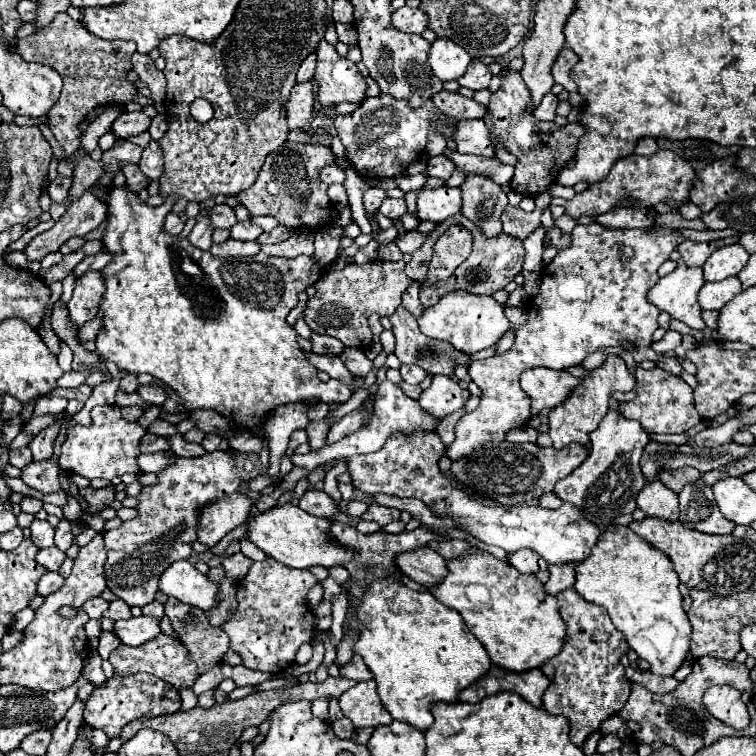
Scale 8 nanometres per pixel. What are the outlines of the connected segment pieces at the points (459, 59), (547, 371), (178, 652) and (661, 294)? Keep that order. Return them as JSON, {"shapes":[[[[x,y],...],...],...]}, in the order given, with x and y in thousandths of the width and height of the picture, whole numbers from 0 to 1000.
{"shapes":[[[[578,50],[570,58],[567,74],[565,74],[565,85],[570,87],[573,98],[586,108],[610,103],[620,82],[623,82],[623,74],[612,63],[607,63],[607,58],[591,50]]],[[[702,487],[689,495],[689,513],[702,526],[702,563],[713,563],[710,548],[721,540],[734,540],[745,532],[758,511],[766,508],[766,500],[745,489],[729,487]]],[[[205,841],[202,847],[194,847],[192,852],[187,854],[165,854],[160,852],[157,857],[152,857],[144,868],[144,876],[149,878],[149,886],[152,892],[163,894],[163,892],[181,892],[181,889],[194,889],[194,892],[202,892],[224,905],[229,905],[234,913],[239,910],[250,910],[255,907],[255,902],[261,899],[261,889],[258,889],[258,878],[253,878],[250,868],[247,868],[247,860],[242,857],[242,852],[226,841]]],[[[898,344],[896,354],[872,368],[858,384],[856,397],[874,413],[882,413],[890,423],[901,423],[917,437],[930,437],[933,426],[927,423],[927,407],[922,399],[922,386],[930,376],[927,354],[914,354]]]]}

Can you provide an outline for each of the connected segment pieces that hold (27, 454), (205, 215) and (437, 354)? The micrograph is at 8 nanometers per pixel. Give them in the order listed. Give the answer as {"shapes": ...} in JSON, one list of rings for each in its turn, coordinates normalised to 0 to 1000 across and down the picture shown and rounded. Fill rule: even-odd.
{"shapes":[[[[25,593],[25,595],[15,595],[12,598],[12,614],[22,616],[22,619],[33,619],[33,614],[44,611],[44,601],[38,593]]],[[[266,275],[266,280],[261,283],[261,296],[253,304],[253,310],[247,312],[250,320],[266,331],[276,331],[282,325],[279,320],[279,310],[282,310],[282,299],[279,299],[279,278],[276,275]]],[[[528,405],[515,418],[515,423],[520,429],[517,439],[522,442],[522,471],[530,476],[530,481],[552,481],[565,495],[589,495],[589,497],[599,497],[599,492],[602,492],[604,484],[620,487],[623,474],[618,468],[602,463],[597,455],[591,455],[586,450],[575,450],[575,447],[567,447],[560,439],[554,439],[554,431],[552,431],[549,418],[536,405]]]]}

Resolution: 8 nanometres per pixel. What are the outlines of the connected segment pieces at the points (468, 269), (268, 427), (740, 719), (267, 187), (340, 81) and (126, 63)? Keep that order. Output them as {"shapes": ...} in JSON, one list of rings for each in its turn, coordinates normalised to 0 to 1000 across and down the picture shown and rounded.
{"shapes":[[[[610,280],[586,291],[583,296],[578,296],[578,304],[570,307],[570,317],[578,317],[589,304],[591,299],[599,299],[599,296],[607,296],[607,299],[615,299],[618,304],[626,307],[626,333],[623,339],[602,357],[602,362],[591,370],[581,370],[570,378],[560,378],[557,386],[554,386],[554,397],[557,397],[557,405],[565,407],[565,405],[573,405],[575,399],[581,399],[583,392],[589,392],[591,386],[602,386],[602,384],[618,384],[618,386],[628,386],[628,389],[652,389],[657,384],[665,384],[687,360],[689,360],[689,352],[692,352],[692,341],[694,341],[694,331],[692,331],[692,320],[681,312],[673,312],[673,310],[660,310],[655,315],[644,315],[634,299],[628,299],[623,291],[618,291]]],[[[401,532],[396,534],[377,534],[369,537],[366,542],[358,545],[353,553],[351,563],[351,577],[356,579],[356,593],[358,593],[358,616],[356,616],[356,630],[364,630],[369,624],[369,608],[380,595],[380,585],[385,571],[403,566],[409,561],[406,556],[406,537]]],[[[940,907],[930,918],[930,931],[948,952],[970,960],[972,966],[983,966],[991,960],[985,929],[980,926],[978,913],[967,907]]],[[[377,188],[351,209],[340,241],[313,257],[313,265],[335,286],[364,286],[374,299],[388,304],[417,304],[438,294],[438,272],[433,262],[433,243],[422,238],[425,222],[440,217],[440,201],[427,190]]],[[[425,53],[419,66],[419,93],[417,93],[417,108],[419,108],[419,127],[427,140],[440,140],[451,135],[480,135],[480,122],[485,116],[483,103],[475,98],[472,87],[446,74],[443,61],[438,61],[433,53]]],[[[78,19],[57,42],[41,45],[22,56],[25,71],[36,82],[54,82],[60,87],[73,90],[83,103],[83,119],[73,143],[65,148],[65,169],[73,183],[83,193],[86,204],[97,204],[104,196],[107,185],[107,161],[115,148],[128,140],[149,138],[149,135],[176,135],[181,127],[181,116],[168,106],[168,95],[173,87],[173,74],[179,69],[176,56],[160,53],[136,53],[115,42],[107,29],[97,26],[91,19]]]]}

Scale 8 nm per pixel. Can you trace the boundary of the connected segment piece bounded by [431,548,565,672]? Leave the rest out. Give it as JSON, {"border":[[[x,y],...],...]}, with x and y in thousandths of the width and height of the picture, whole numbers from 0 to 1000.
{"border":[[[634,725],[591,741],[591,754],[591,762],[570,778],[570,786],[612,815],[655,878],[676,889],[694,889],[713,884],[718,873],[729,873],[739,862],[747,847],[747,828],[737,794],[718,780],[718,772],[705,759],[689,759],[673,743],[657,741]]]}

